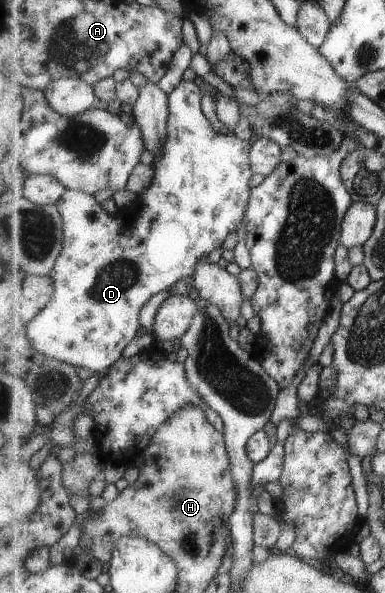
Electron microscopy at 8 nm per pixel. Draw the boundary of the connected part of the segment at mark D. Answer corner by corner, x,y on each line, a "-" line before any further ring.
185,80
170,94
168,137
166,137
166,143
160,149
160,157
155,155
155,164
152,165
156,174
148,189
138,196
136,201
129,207
120,207
115,213
108,213
101,203
96,201
96,197
92,193
74,189
68,190
61,201
58,201
58,209
61,210
64,223
65,245
61,257
58,257
57,264
49,276
53,279
54,296
50,299
49,305
46,305
46,308
42,309
42,312
38,313
38,316
34,317
33,321
30,321
25,331
26,337
30,339
30,345
32,345
34,351
38,351
38,353
42,353
42,355
46,355
50,359
58,359
58,361
71,364
76,368
84,368
92,374
114,366
122,358
122,351
126,349
126,345
134,341
138,329
142,327
138,317
140,317
142,307
150,301
150,297
154,297
156,293
160,293
162,290
174,287
178,281
184,278
193,278
196,269
198,269
199,261
210,255
214,249
220,249
230,232
236,232
236,229
240,227
240,223
243,222
246,211
249,208
250,197
253,192
252,187
250,187
250,179
252,179
253,175
250,162
251,144
245,137
240,138
232,131
229,133
216,133
214,131
212,123
206,119
206,115
202,111
203,95
202,89
194,81

